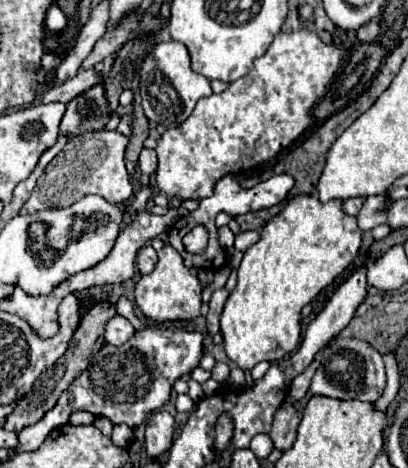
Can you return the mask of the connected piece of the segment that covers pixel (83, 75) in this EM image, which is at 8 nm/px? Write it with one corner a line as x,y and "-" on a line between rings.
79,70
77,76
73,76
71,80
59,84
59,86
53,86
47,94
43,94
41,102
69,102
71,98
83,94
85,90
89,90
93,84
99,82
99,76
91,70

